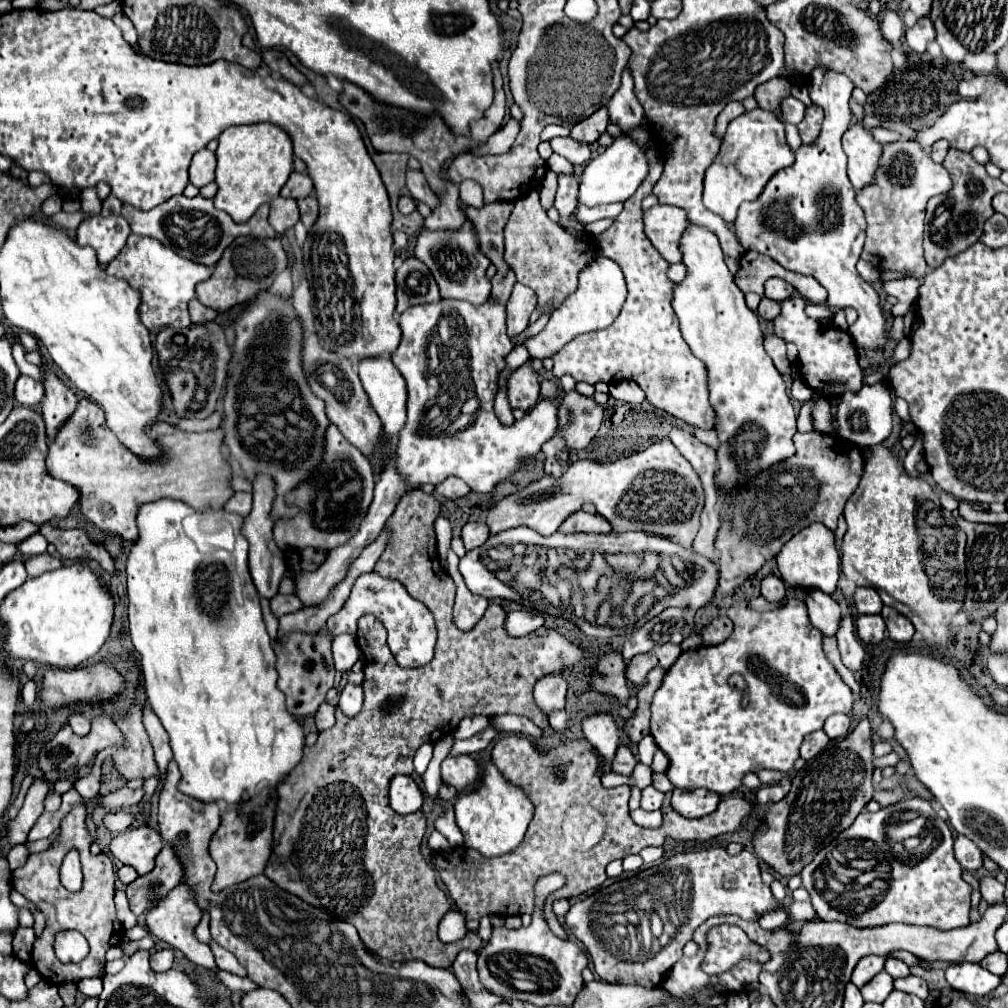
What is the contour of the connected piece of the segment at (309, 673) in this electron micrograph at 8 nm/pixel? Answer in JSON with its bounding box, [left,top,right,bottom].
[275,635,335,717]

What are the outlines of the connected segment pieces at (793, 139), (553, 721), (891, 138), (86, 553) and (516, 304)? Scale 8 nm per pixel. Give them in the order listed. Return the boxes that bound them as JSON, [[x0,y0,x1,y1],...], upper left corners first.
[[785,123,801,151],[549,711,567,733],[871,127,900,144],[39,525,115,575],[507,283,537,337]]

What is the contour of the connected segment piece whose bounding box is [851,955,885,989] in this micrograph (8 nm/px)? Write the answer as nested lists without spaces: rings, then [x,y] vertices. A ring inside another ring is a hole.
[[[869,955],[869,957],[863,957],[855,971],[853,971],[853,983],[861,989],[869,979],[873,979],[877,973],[881,973],[885,967],[885,957],[879,957],[879,955]]]

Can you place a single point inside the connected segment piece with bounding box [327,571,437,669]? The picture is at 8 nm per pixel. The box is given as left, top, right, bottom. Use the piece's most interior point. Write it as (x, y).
(412, 635)

